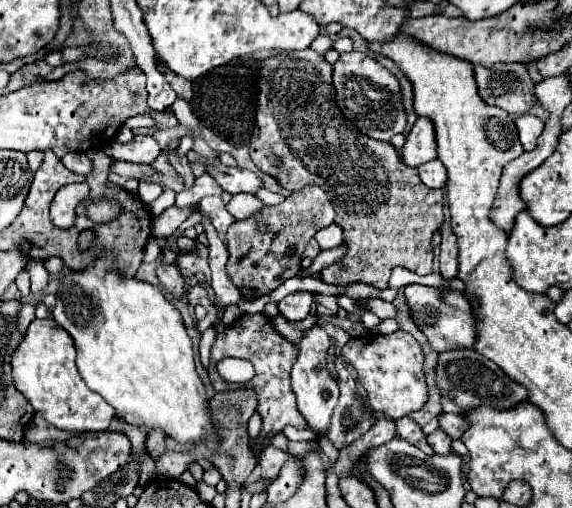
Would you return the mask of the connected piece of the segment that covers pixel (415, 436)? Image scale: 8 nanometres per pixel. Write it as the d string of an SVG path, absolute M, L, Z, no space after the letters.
M401 417L401 419L397 419L395 423L397 423L397 433L399 433L401 439L405 439L407 443L419 447L423 453L433 455L433 449L429 447L425 433L421 431L421 427L419 427L413 419L409 419L409 417Z

